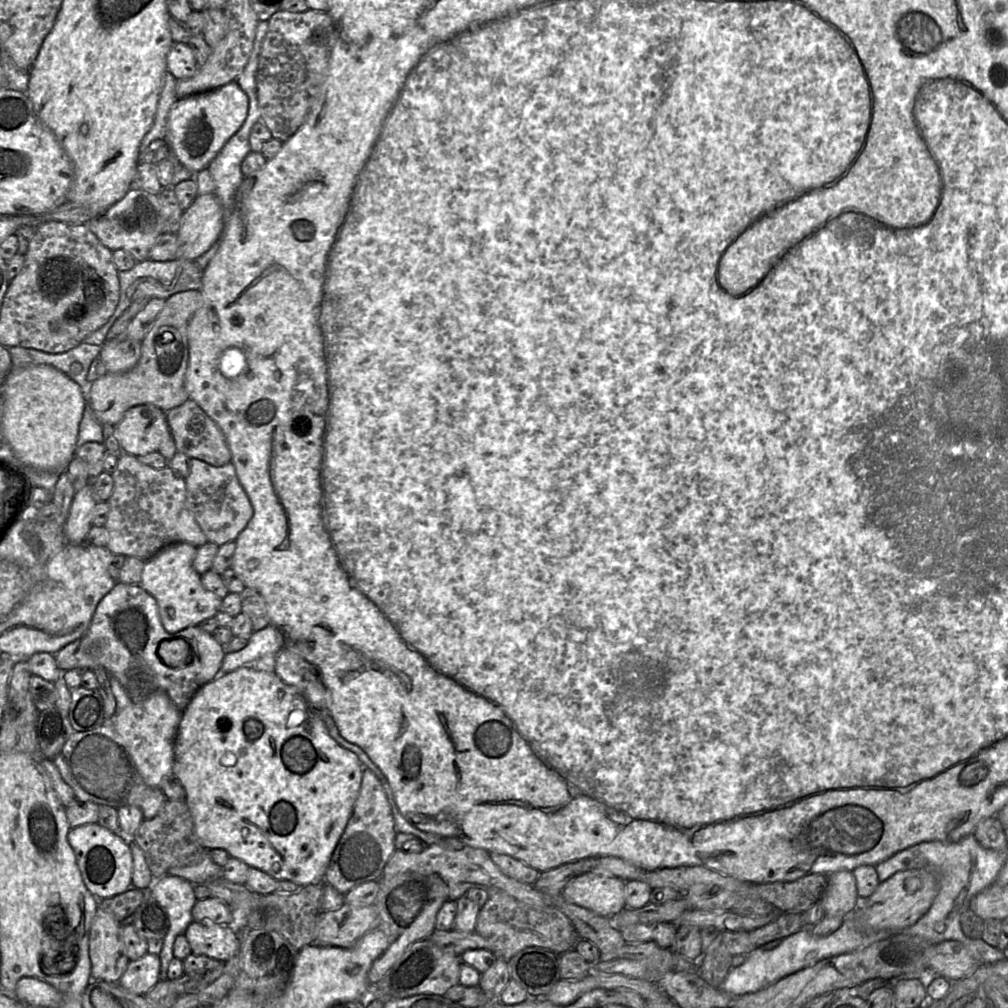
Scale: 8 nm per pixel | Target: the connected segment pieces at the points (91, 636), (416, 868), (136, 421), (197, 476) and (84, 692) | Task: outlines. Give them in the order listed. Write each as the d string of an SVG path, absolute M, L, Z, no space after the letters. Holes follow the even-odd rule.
M117 581L98 603L86 633L67 644L54 657L61 671L104 668L119 681L132 703L164 692L180 711L184 711L195 693L217 678L225 654L224 647L214 636L199 626L191 626L177 633L167 632L162 625L156 599L140 584ZM171 639L183 639L190 645L191 658L182 666L170 666L161 660L161 642Z
M432 844L419 853L395 850L378 880L364 882L344 895L345 904L357 907L374 905L379 916L378 928L388 939L386 950L368 971L369 984L378 983L409 946L429 938L435 930L437 913L447 900L457 900L473 887L486 889L488 896L489 891L503 891L529 905L554 906L545 903L534 885L521 883L503 874L484 849L464 846L453 850Z
M152 404L130 408L115 425L122 451L136 457L158 451L168 431L165 411Z
M193 459L190 475L185 479L187 505L209 542L219 547L237 539L253 517L253 507L242 487L234 465L212 466Z
M81 686L72 689L68 716L75 731L88 731L102 726L107 719L99 691Z

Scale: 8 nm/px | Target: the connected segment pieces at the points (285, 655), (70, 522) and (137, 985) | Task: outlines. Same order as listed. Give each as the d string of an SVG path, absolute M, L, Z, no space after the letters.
M290 649L276 655L275 673L286 684L298 688L317 709L328 709L326 687L317 668Z
M92 481L75 493L68 517L63 525L67 541L71 544L85 542L92 526L92 514L97 502L93 496Z
M146 953L128 963L118 984L133 994L145 995L159 982L159 972L159 955Z

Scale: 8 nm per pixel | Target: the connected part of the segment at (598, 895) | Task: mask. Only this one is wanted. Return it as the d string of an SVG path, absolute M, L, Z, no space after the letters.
M583 873L571 879L561 895L570 903L610 917L626 907L626 881L613 875Z

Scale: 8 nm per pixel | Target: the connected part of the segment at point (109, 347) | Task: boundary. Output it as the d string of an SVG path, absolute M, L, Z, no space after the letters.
M129 338L106 340L99 356L107 373L122 373L134 368L141 357L141 346L142 342Z

